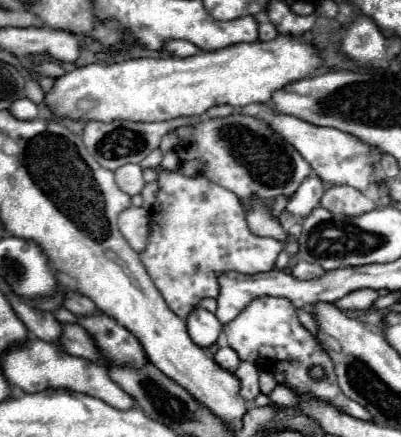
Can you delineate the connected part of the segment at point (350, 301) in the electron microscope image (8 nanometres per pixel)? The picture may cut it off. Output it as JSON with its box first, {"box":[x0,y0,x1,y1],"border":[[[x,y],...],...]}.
{"box":[334,288,378,310],"border":[[[362,288],[362,290],[354,290],[350,294],[346,294],[344,298],[336,300],[334,306],[338,306],[340,310],[366,310],[374,304],[374,300],[378,298],[376,290],[370,288]]]}

